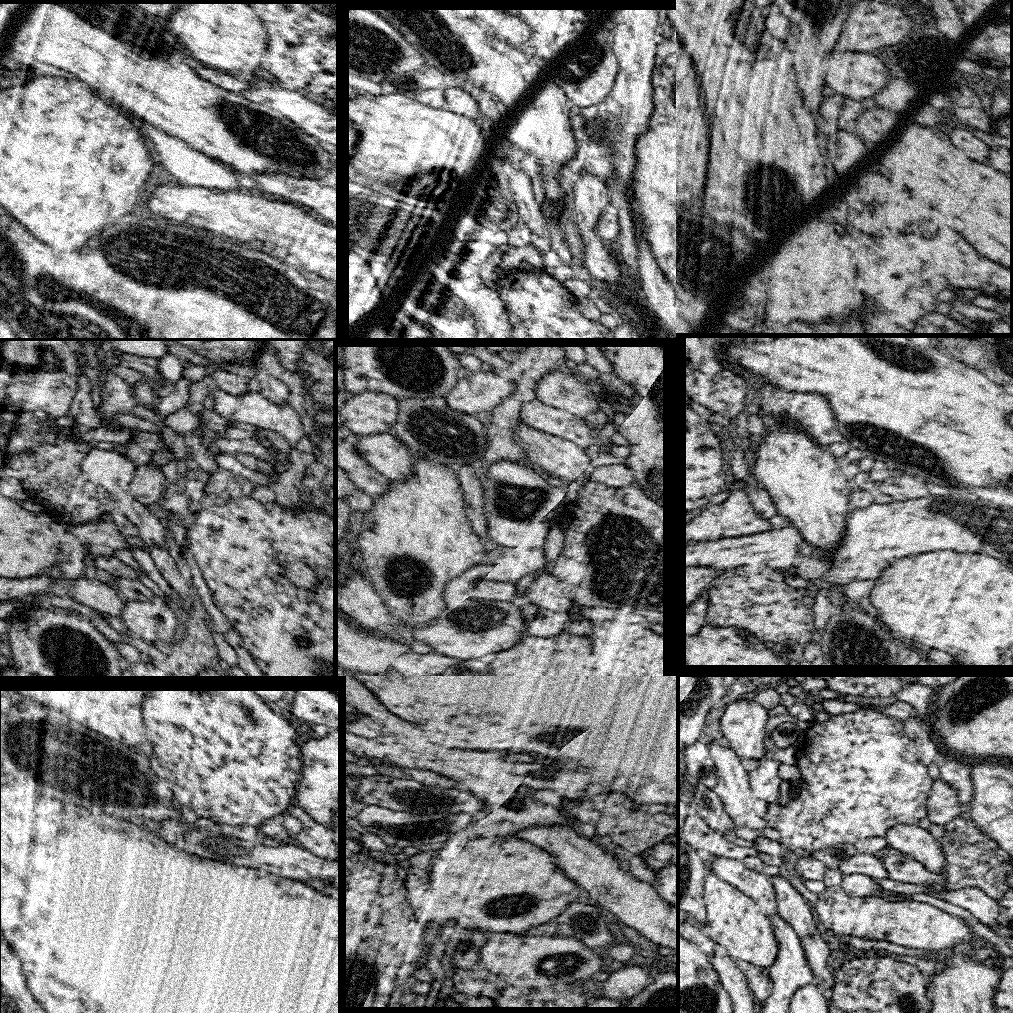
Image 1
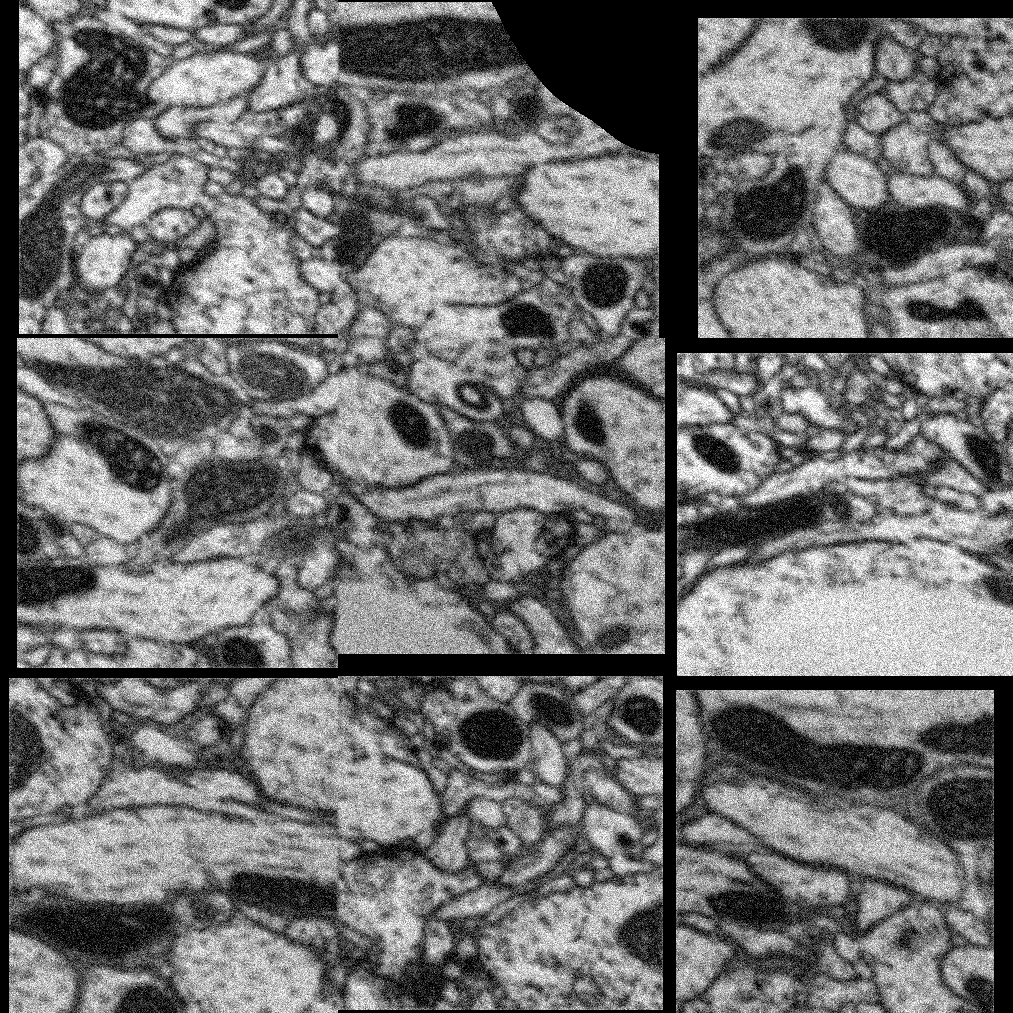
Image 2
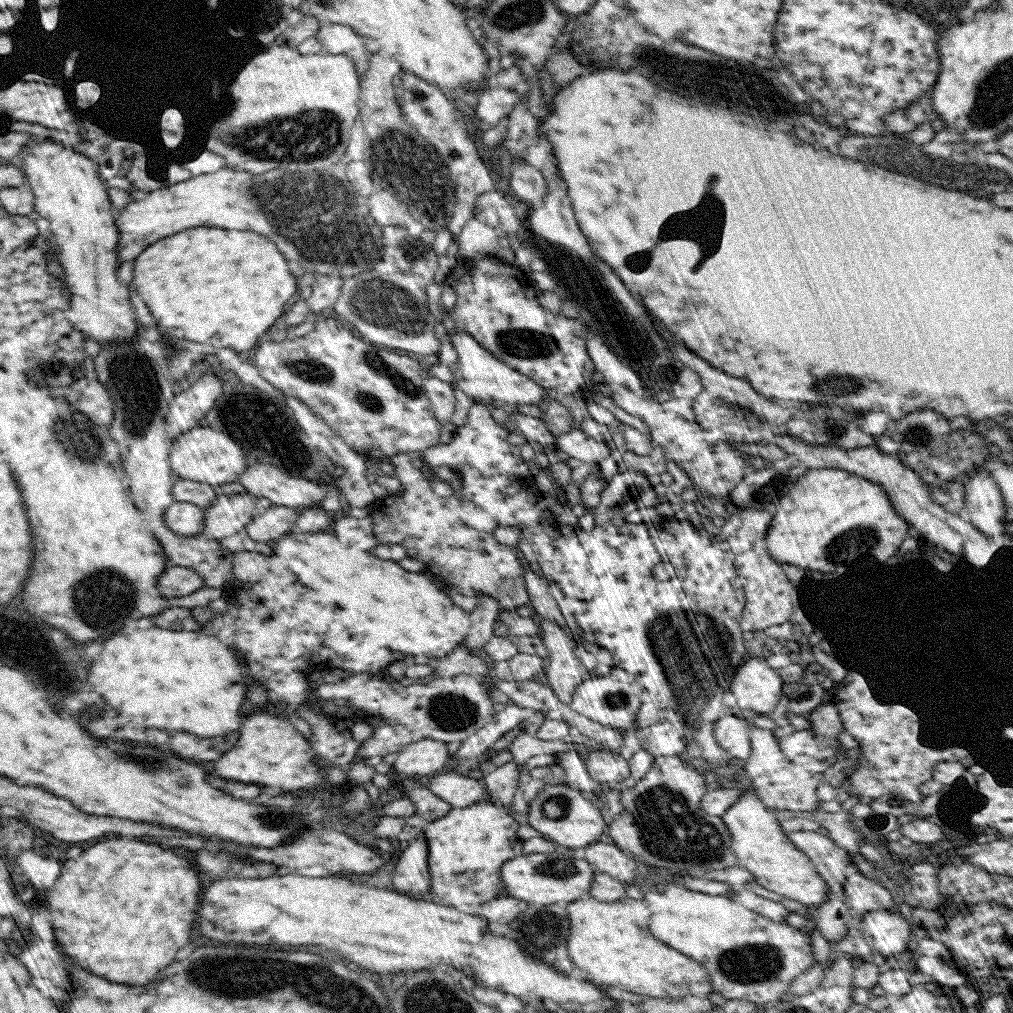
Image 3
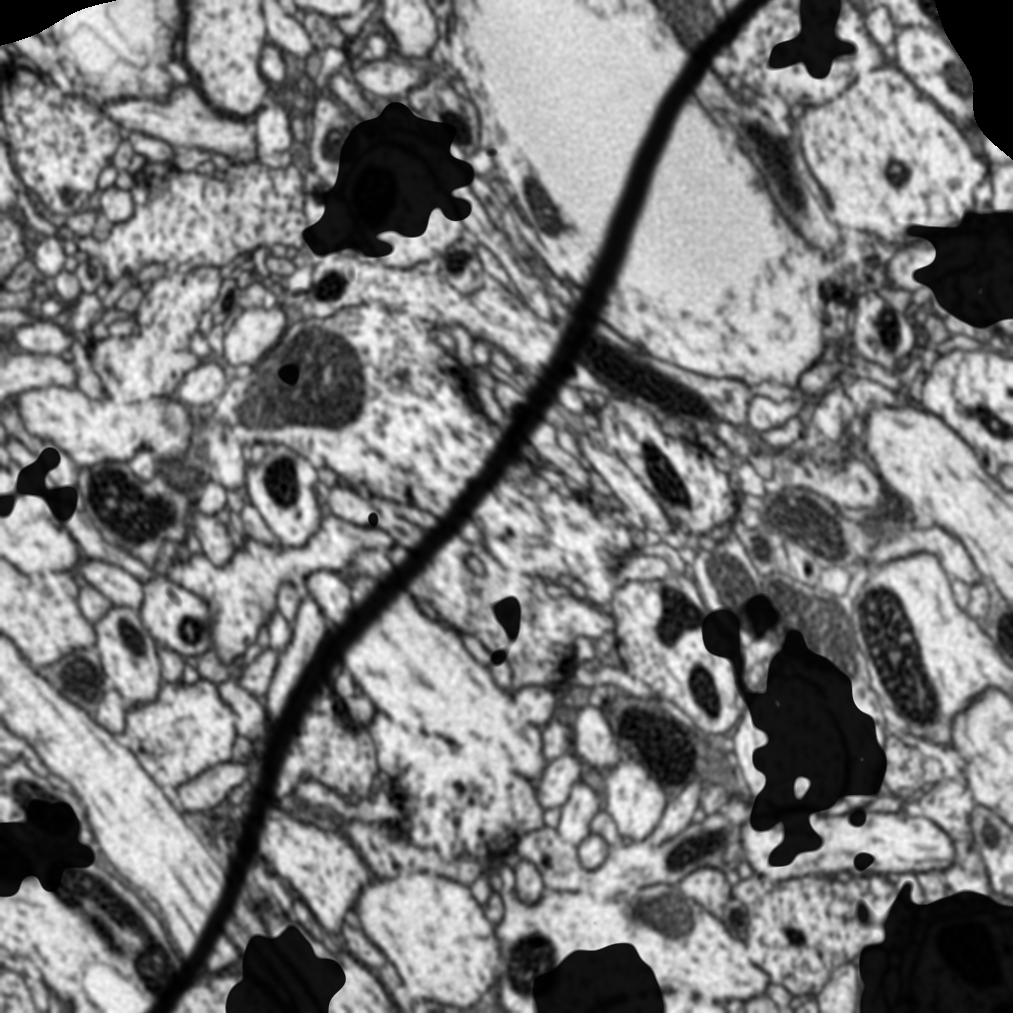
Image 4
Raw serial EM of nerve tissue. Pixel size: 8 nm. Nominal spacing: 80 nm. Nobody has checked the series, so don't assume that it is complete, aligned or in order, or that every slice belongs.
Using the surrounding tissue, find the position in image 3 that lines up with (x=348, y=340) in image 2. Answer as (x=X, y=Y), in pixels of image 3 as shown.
(x=759, y=586)

